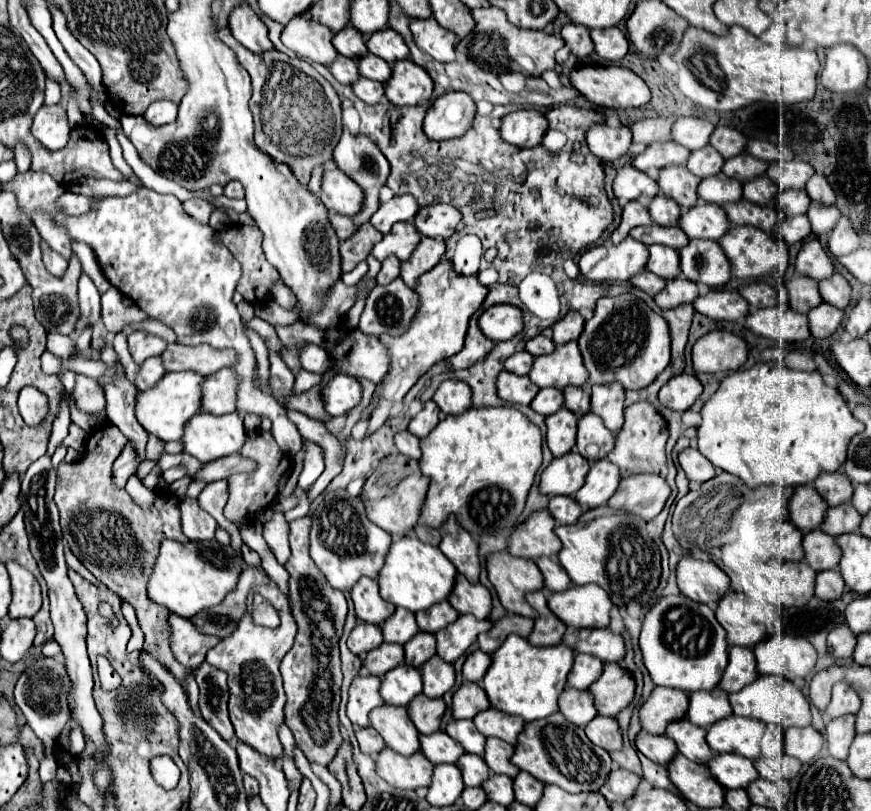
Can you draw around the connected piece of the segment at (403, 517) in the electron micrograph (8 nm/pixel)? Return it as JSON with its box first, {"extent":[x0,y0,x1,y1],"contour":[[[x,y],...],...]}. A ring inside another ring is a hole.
{"extent":[361,455,429,537],"contour":[[[403,455],[389,457],[379,465],[379,469],[365,481],[361,491],[361,501],[365,503],[367,515],[371,521],[379,527],[383,527],[393,537],[409,535],[411,529],[419,521],[419,511],[425,501],[429,479],[419,471],[419,465],[415,459],[407,459]]]}

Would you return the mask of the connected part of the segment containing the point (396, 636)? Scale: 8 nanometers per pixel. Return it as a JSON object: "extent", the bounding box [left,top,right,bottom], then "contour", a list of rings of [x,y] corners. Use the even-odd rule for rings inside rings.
{"extent":[381,607,417,643],"contour":[[[397,607],[395,613],[381,625],[383,631],[383,639],[387,643],[407,643],[417,631],[417,623],[415,623],[415,615],[403,607]]]}

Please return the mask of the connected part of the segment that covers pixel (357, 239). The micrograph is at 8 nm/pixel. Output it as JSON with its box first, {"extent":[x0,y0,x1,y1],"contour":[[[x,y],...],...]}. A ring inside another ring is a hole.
{"extent":[341,223,383,271],"contour":[[[365,223],[363,227],[359,227],[353,237],[349,237],[347,241],[341,243],[343,271],[351,271],[351,269],[355,269],[355,265],[359,261],[365,261],[371,253],[371,247],[381,239],[383,239],[383,235],[371,223]]]}

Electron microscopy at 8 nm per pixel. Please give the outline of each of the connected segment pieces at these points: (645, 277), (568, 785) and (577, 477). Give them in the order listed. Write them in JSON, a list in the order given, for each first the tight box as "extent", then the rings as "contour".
[{"extent":[631,269,665,297],"contour":[[[645,269],[645,271],[637,273],[637,275],[633,275],[633,277],[631,277],[631,283],[633,283],[635,287],[643,289],[645,293],[649,293],[649,295],[653,297],[655,293],[659,293],[659,291],[663,289],[663,285],[665,285],[665,279]]]},{"extent":[511,713,611,793],"contour":[[[553,713],[551,717],[527,723],[523,733],[519,735],[511,763],[531,773],[535,779],[553,783],[567,793],[597,791],[611,771],[609,753],[601,747],[591,745],[583,729],[569,723],[561,713]]]},{"extent":[539,451,587,495],"contour":[[[575,451],[555,457],[541,473],[539,491],[543,495],[575,495],[583,487],[587,469],[587,459]]]}]

